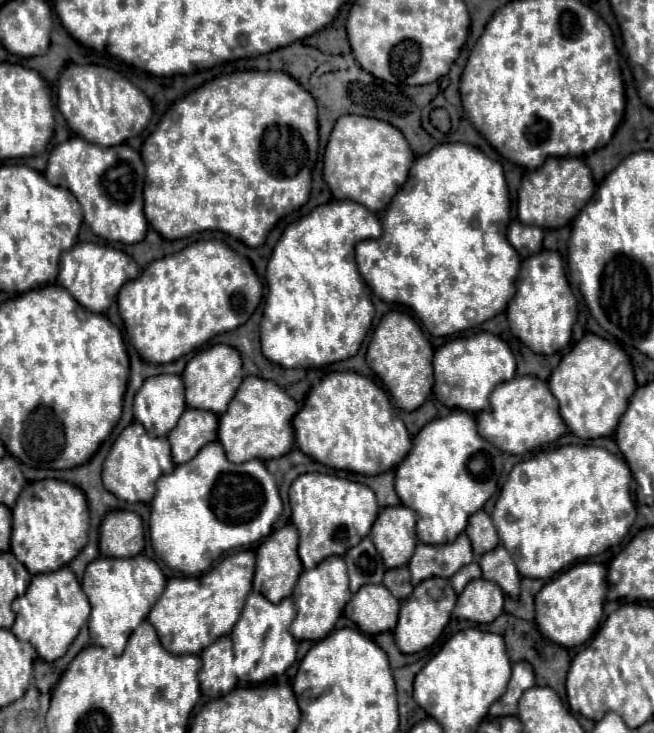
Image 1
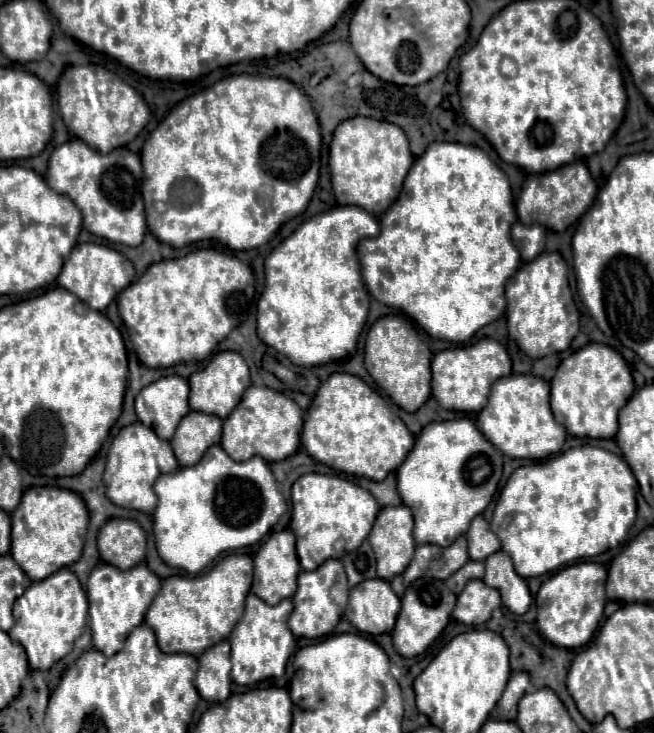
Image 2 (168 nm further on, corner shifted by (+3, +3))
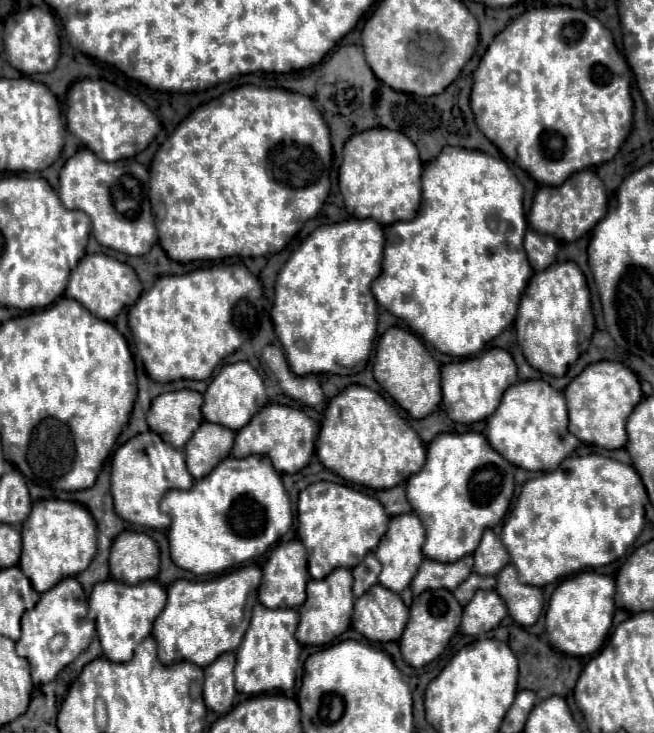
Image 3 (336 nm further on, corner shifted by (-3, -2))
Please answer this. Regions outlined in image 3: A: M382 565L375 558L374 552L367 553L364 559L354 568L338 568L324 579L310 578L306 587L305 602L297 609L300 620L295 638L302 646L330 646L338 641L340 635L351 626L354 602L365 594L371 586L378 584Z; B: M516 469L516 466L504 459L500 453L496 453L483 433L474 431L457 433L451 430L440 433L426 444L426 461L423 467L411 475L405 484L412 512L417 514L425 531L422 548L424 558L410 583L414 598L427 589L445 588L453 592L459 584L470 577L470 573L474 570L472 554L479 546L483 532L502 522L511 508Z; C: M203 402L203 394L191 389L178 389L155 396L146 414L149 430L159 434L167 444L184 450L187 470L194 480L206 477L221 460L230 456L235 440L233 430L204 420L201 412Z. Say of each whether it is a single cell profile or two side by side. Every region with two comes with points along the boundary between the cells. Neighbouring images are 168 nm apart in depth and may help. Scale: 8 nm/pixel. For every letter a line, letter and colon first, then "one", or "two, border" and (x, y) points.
A: two, border (351, 570), (353, 579), (351, 589), (355, 598)
B: two, border (471, 554), (465, 554), (454, 561), (435, 560), (432, 557), (424, 558)
C: two, border (204, 420), (192, 432), (183, 448)

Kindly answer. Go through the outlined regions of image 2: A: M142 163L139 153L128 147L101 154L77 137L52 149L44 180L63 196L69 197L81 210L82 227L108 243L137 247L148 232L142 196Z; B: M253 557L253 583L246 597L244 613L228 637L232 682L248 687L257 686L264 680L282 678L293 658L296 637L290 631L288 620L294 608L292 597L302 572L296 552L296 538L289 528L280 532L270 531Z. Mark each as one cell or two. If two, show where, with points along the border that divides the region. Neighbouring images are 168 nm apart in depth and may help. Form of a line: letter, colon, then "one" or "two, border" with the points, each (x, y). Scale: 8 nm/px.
A: one
B: two, border (250, 593), (257, 595), (270, 604), (275, 604), (286, 597), (291, 599)

